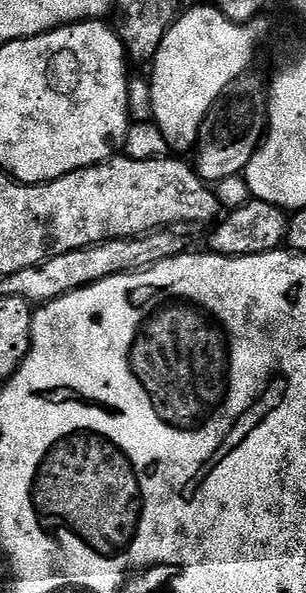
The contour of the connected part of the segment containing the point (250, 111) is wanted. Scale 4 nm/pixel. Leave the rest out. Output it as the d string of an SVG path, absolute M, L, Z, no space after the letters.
M255 74L240 76L232 81L222 97L211 106L200 126L196 153L196 171L203 180L230 180L245 173L250 160L259 150L268 127L268 84Z

